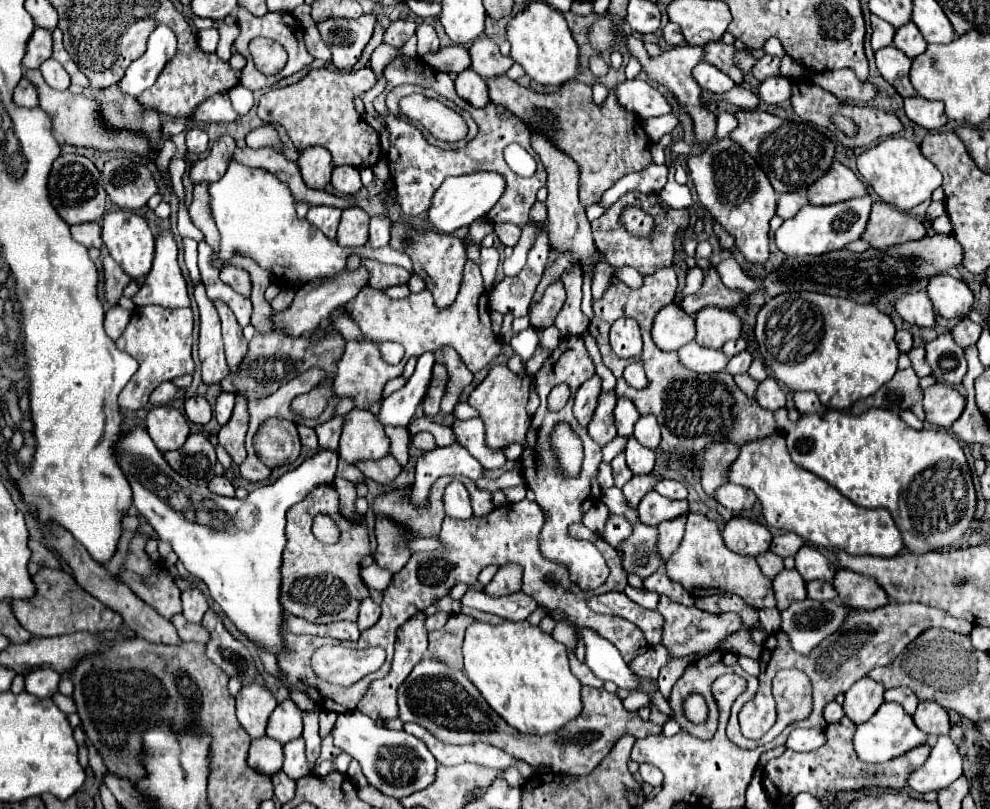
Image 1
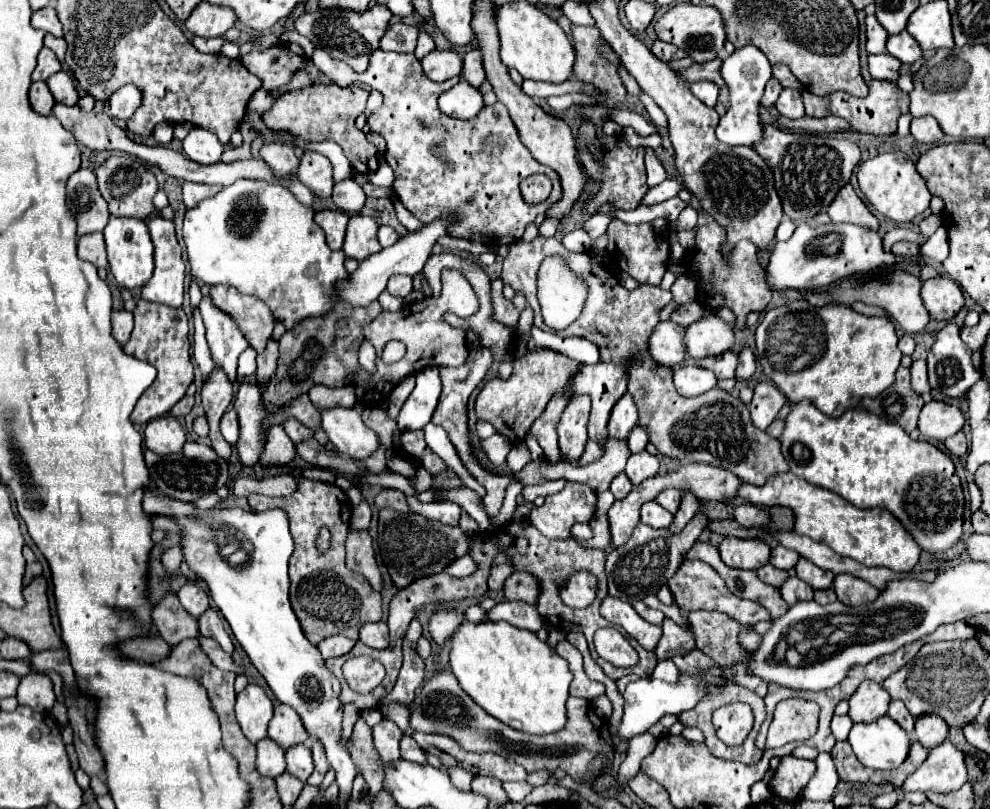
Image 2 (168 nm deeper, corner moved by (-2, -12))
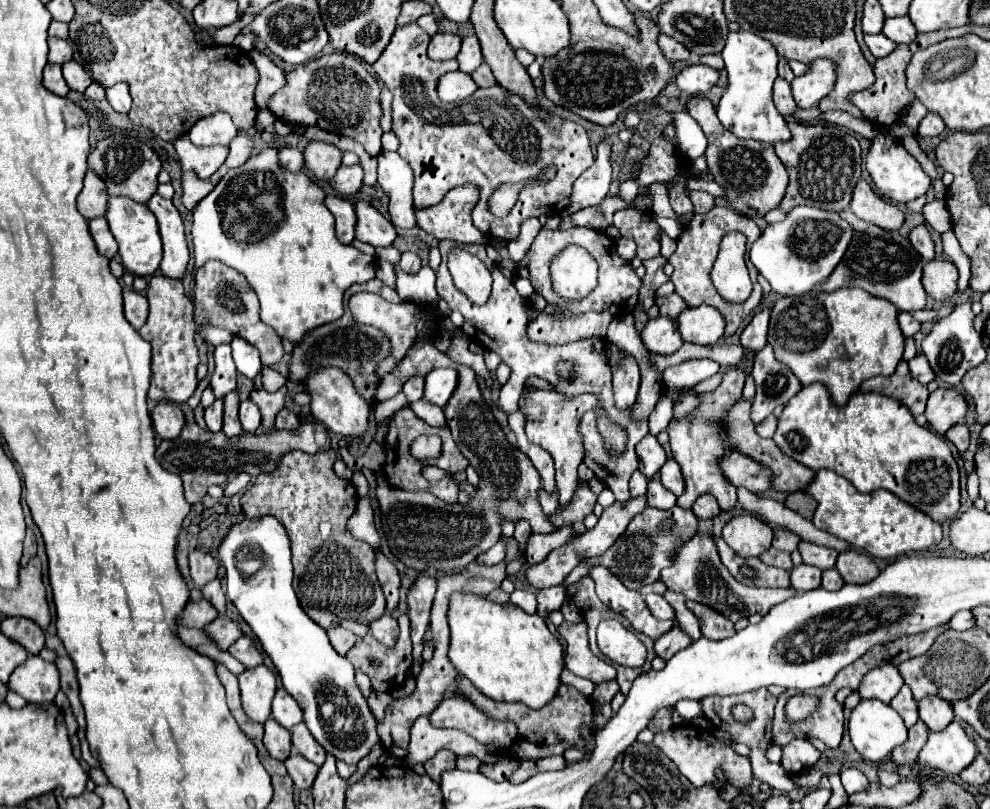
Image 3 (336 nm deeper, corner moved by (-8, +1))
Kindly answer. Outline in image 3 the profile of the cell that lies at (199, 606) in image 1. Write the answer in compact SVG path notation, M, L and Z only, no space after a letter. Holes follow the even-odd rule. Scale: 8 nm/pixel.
M196 548L190 554L190 576L192 576L196 590L202 590L208 584L208 580L214 580L216 572L218 572L218 560L216 558L202 552L200 548Z

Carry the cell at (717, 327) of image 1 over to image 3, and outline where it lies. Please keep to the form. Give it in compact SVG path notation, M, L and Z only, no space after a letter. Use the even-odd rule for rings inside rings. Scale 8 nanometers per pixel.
M702 304L698 308L686 308L678 316L678 330L684 342L692 344L716 344L718 338L724 334L726 322L716 308Z

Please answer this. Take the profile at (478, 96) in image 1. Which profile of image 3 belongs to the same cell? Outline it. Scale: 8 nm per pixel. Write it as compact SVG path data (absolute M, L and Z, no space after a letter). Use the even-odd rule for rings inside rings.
M460 70L448 72L440 76L438 80L438 96L442 102L458 102L464 100L466 96L472 96L476 92L476 84L470 74L464 74Z

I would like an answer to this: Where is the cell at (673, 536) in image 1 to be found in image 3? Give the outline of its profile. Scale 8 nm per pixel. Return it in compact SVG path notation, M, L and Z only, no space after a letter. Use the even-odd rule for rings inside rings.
M740 368L726 370L722 384L714 392L706 392L700 396L700 406L694 410L694 416L688 416L680 422L670 422L668 426L672 454L674 454L674 460L682 468L684 482L686 482L686 490L676 502L684 510L690 510L694 500L698 500L698 496L702 494L714 496L722 510L732 510L736 504L736 488L722 476L720 466L718 466L718 458L722 458L722 454L730 450L720 422L726 416L728 408L742 396L744 378L746 374Z

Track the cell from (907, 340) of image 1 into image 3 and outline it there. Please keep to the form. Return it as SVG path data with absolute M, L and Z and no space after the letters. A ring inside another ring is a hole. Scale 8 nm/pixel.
M902 312L898 316L898 320L900 320L900 328L902 328L902 332L904 332L906 338L910 338L910 336L914 336L914 334L920 332L920 322L914 320L908 312Z

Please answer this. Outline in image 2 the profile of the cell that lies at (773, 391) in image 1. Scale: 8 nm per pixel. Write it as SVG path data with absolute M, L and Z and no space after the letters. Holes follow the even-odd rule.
M770 381L756 383L754 385L754 397L748 405L750 415L752 415L752 423L758 429L766 429L784 405L786 405L786 397L776 385L772 385Z

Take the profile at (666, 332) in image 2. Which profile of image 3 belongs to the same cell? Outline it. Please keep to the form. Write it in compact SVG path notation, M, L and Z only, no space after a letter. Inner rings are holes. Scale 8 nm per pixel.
M658 316L646 324L642 332L642 342L646 344L646 350L662 356L674 354L684 344L676 320L668 316Z

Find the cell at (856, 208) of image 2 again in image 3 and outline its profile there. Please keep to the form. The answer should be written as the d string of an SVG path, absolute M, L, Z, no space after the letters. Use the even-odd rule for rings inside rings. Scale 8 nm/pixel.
M862 178L858 180L858 184L852 192L850 208L860 220L882 226L886 230L898 230L904 222L902 210L898 210L896 206L892 206L892 204L884 202L882 198L878 198L874 194L874 190L870 188L870 184Z

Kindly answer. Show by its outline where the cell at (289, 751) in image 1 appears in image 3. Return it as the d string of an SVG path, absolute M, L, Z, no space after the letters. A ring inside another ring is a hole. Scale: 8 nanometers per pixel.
M300 722L300 724L296 724L296 726L292 728L292 744L294 744L294 748L296 748L306 760L314 762L316 766L322 766L324 756L326 756L326 750L310 736L310 730L306 728L304 722Z

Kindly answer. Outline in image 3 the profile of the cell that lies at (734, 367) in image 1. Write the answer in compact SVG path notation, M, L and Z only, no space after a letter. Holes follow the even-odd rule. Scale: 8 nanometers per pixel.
M762 310L758 312L752 322L742 330L740 334L740 340L742 340L742 346L750 352L758 352L766 346L766 332L768 332L768 318L770 318L770 310Z

